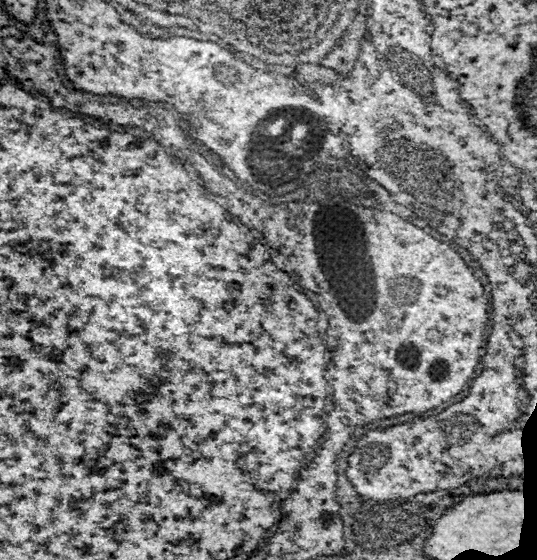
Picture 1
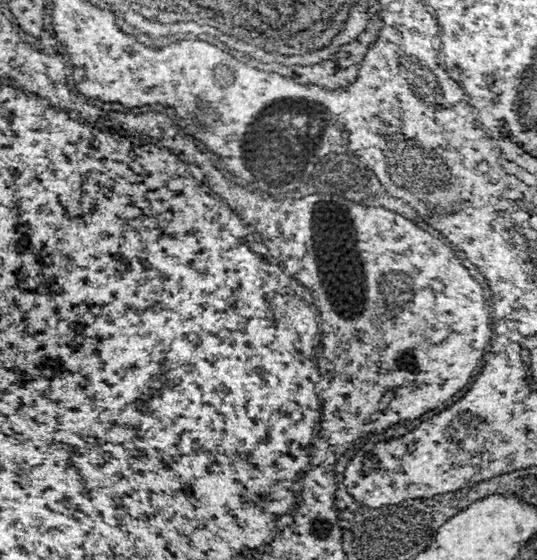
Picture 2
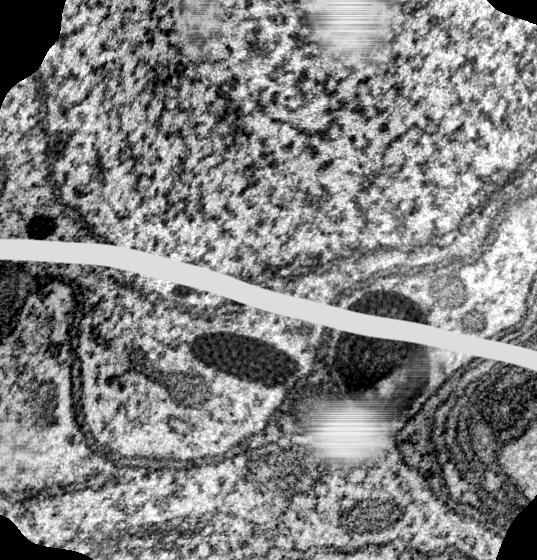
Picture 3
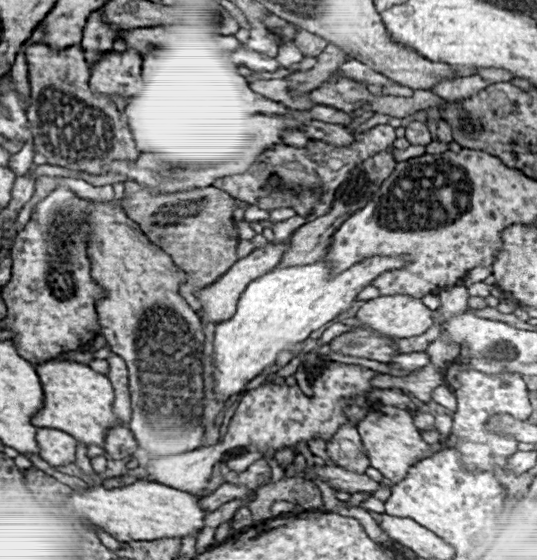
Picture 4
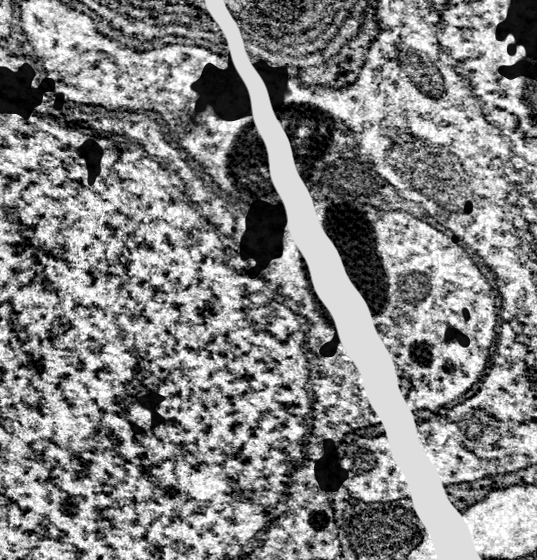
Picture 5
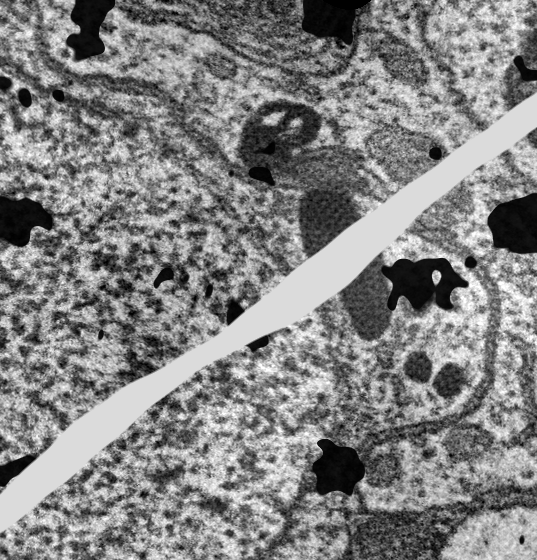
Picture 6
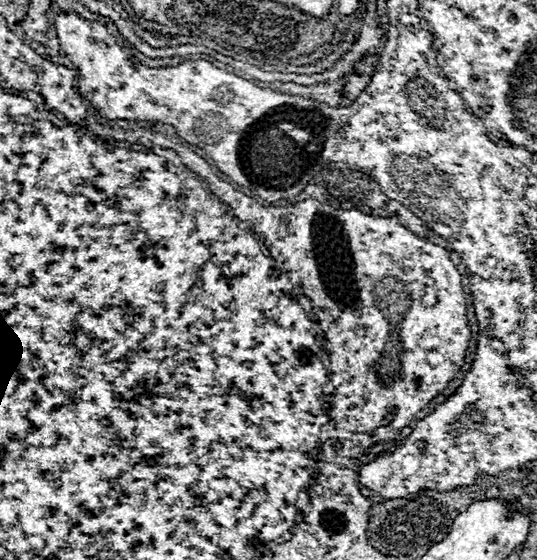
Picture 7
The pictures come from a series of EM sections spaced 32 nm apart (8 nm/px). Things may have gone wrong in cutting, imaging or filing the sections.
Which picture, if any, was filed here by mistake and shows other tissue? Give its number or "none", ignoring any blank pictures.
4

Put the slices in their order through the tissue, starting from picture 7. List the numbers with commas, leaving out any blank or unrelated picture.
7, 3, 2, 5, 1, 6

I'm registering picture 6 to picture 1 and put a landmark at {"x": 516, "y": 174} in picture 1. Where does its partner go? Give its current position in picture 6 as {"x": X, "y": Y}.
{"x": 524, "y": 184}

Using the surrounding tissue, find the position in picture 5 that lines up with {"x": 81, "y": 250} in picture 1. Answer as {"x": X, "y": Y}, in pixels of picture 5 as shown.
{"x": 73, "y": 253}

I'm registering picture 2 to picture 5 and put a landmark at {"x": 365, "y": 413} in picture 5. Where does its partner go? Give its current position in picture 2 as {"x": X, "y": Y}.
{"x": 373, "y": 413}

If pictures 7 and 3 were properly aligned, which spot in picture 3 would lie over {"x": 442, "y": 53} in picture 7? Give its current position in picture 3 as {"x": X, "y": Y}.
{"x": 404, "y": 555}

